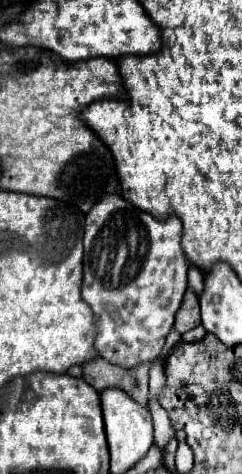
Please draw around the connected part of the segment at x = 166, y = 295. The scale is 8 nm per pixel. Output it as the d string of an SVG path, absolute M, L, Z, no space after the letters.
M117 194L101 198L85 218L85 256L83 256L83 300L91 306L97 320L95 350L101 358L123 368L131 368L131 362L153 362L167 334L173 328L175 314L181 306L187 288L187 264L181 248L181 222L171 216L159 220Z

